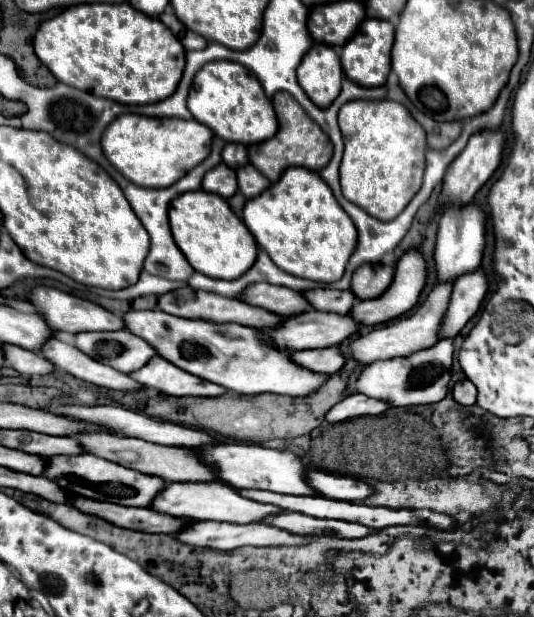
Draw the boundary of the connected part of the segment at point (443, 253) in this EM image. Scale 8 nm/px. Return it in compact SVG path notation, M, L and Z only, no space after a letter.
M462 206L462 208L448 208L448 212L442 214L436 234L436 246L434 246L434 270L436 270L436 282L456 282L460 276L474 272L480 266L482 252L486 244L486 214L478 206Z

